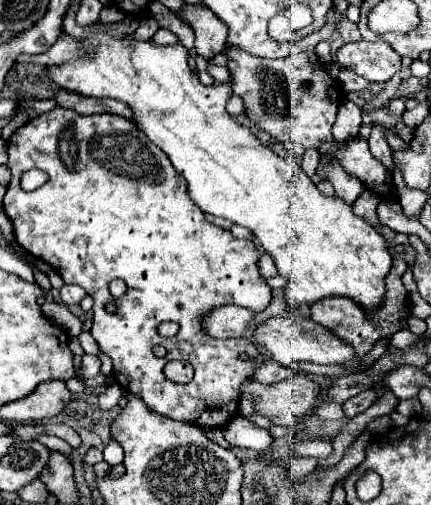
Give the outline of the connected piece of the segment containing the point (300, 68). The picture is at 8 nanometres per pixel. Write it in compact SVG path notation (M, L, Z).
M326 22L318 32L300 38L286 58L268 60L248 52L228 48L228 68L232 74L232 90L244 100L248 118L280 142L296 142L308 148L320 148L324 142L332 142L332 124L336 122L340 106L340 86L320 66L314 46L320 40L328 40L334 32L334 22Z

